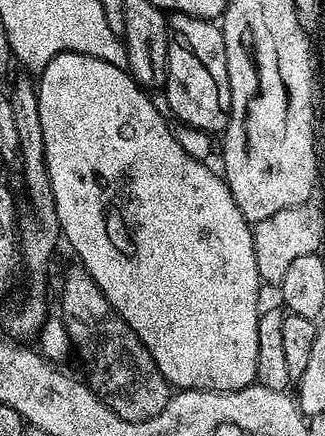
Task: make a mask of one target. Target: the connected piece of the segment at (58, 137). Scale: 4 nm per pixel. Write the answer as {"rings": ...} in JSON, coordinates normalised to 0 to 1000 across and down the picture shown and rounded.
{"rings":[[[243,119],[172,124],[123,170],[114,186],[123,289],[135,298],[135,362],[142,397],[160,427],[166,470],[178,493],[188,539],[215,557],[222,576],[240,585],[237,603],[265,617],[271,631],[308,656],[320,683],[382,729],[382,739],[431,775],[431,784],[468,812],[492,858],[538,892],[600,890],[643,899],[723,899],[785,878],[788,872],[788,748],[800,722],[794,706],[794,612],[782,571],[782,534],[766,505],[738,491],[738,472],[708,443],[692,411],[643,383],[643,374],[591,362],[554,335],[538,296],[520,294],[514,268],[468,243],[462,220],[415,188],[385,154],[311,138],[292,128],[262,128]]]}

